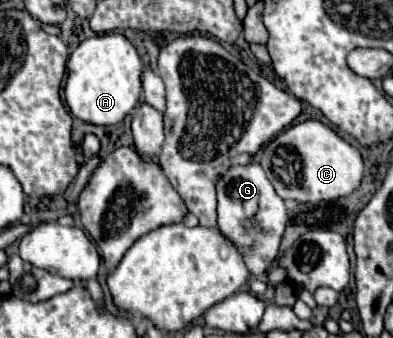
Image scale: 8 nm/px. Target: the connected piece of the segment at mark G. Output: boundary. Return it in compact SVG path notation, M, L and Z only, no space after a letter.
M259 163L233 165L215 181L217 189L217 227L245 255L245 265L255 277L263 277L277 259L279 241L285 231L287 211Z

